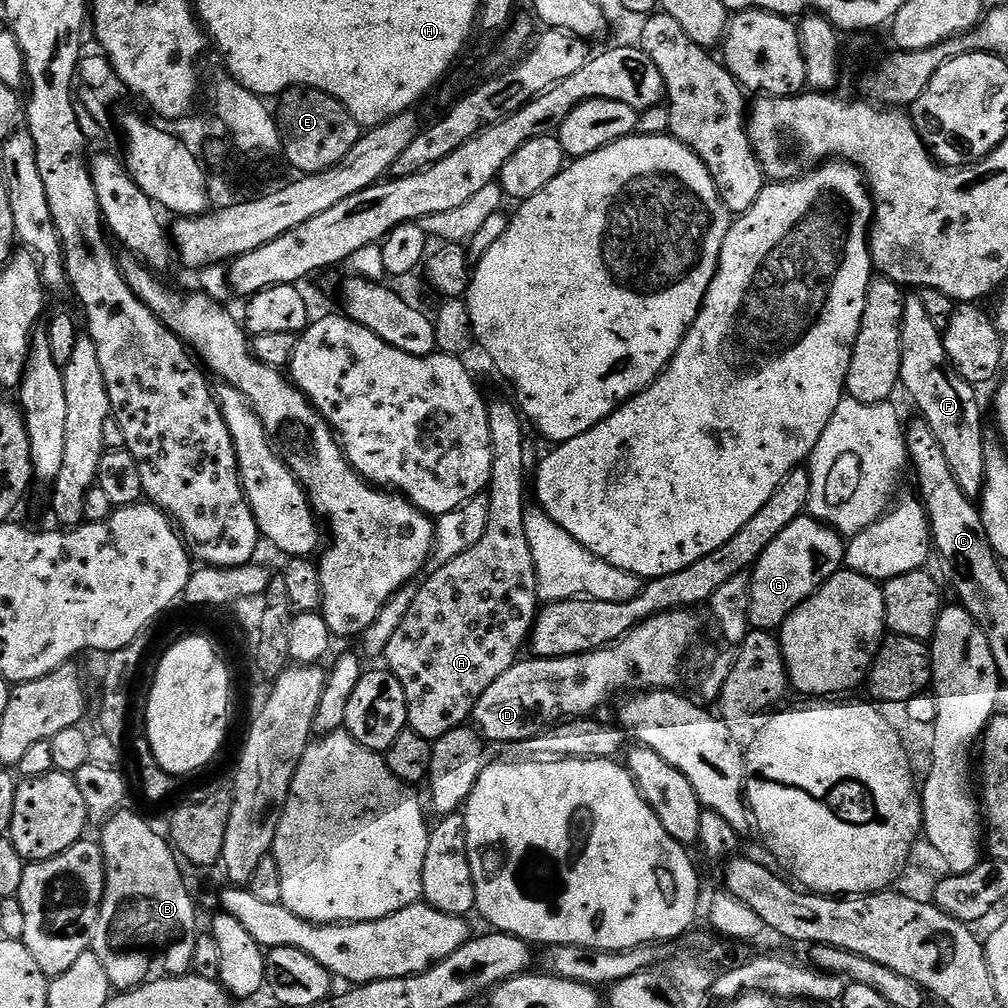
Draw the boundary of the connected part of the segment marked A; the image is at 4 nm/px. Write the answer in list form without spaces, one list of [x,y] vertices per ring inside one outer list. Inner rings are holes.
[[[493,399],[488,405],[490,446],[492,447],[492,481],[488,483],[486,489],[488,497],[486,534],[482,534],[482,538],[478,538],[478,542],[474,542],[474,546],[470,546],[470,550],[462,550],[462,554],[458,554],[458,558],[441,563],[439,565],[440,569],[424,585],[421,583],[417,587],[416,596],[406,610],[406,618],[402,618],[402,622],[398,622],[398,630],[390,638],[390,646],[386,646],[382,657],[383,663],[388,663],[385,664],[387,671],[392,672],[394,678],[398,678],[398,682],[402,682],[402,690],[406,690],[408,728],[413,732],[422,734],[422,738],[430,741],[442,738],[442,734],[450,734],[450,730],[465,727],[471,721],[472,712],[476,708],[478,698],[482,698],[482,694],[486,694],[486,690],[490,690],[493,682],[498,678],[502,678],[502,674],[506,674],[506,670],[510,670],[510,666],[516,664],[518,657],[521,655],[520,647],[523,644],[525,647],[532,631],[532,623],[536,620],[538,582],[536,581],[536,571],[534,570],[534,554],[530,554],[530,542],[526,542],[526,522],[524,521],[526,511],[526,503],[524,504],[524,475],[526,475],[524,466],[524,450],[526,447],[524,428],[526,429],[526,424],[522,419],[519,407],[511,399],[508,400],[495,401]]]

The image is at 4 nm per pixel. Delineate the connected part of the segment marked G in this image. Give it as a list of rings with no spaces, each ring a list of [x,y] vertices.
[[[807,514],[790,522],[790,526],[786,526],[786,530],[782,530],[782,534],[778,534],[770,546],[766,546],[751,569],[749,625],[756,630],[779,629],[784,619],[799,604],[810,599],[845,564],[845,537],[834,531],[829,524],[823,524],[821,520],[815,520]]]

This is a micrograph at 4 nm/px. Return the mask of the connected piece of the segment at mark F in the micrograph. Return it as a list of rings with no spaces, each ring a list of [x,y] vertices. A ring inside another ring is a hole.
[[[918,294],[905,295],[902,306],[902,366],[900,367],[900,388],[908,391],[910,399],[916,403],[919,415],[934,430],[934,438],[938,438],[938,446],[942,446],[942,454],[946,454],[946,462],[950,465],[950,474],[954,474],[954,482],[958,482],[958,490],[969,498],[979,497],[984,491],[984,475],[986,474],[986,450],[989,445],[984,441],[984,412],[980,409],[980,400],[976,397],[977,389],[967,384],[954,370],[950,358],[946,354],[944,333],[934,326]]]

